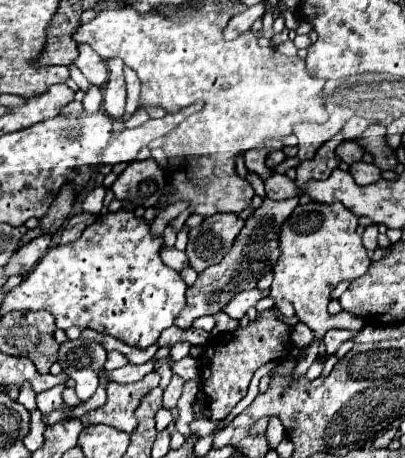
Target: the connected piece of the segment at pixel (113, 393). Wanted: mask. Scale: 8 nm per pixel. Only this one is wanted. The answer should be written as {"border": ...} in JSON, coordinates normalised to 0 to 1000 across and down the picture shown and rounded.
{"border":[[[370,812],[331,838],[272,834],[267,838],[267,878],[242,895],[212,900],[207,913],[198,913],[198,921],[207,930],[267,926],[267,930],[281,930],[291,939],[326,948],[326,939],[336,934],[336,913],[331,913],[336,882],[346,882],[346,873],[360,865],[360,856],[385,847],[390,834],[395,834],[390,812]]]}

